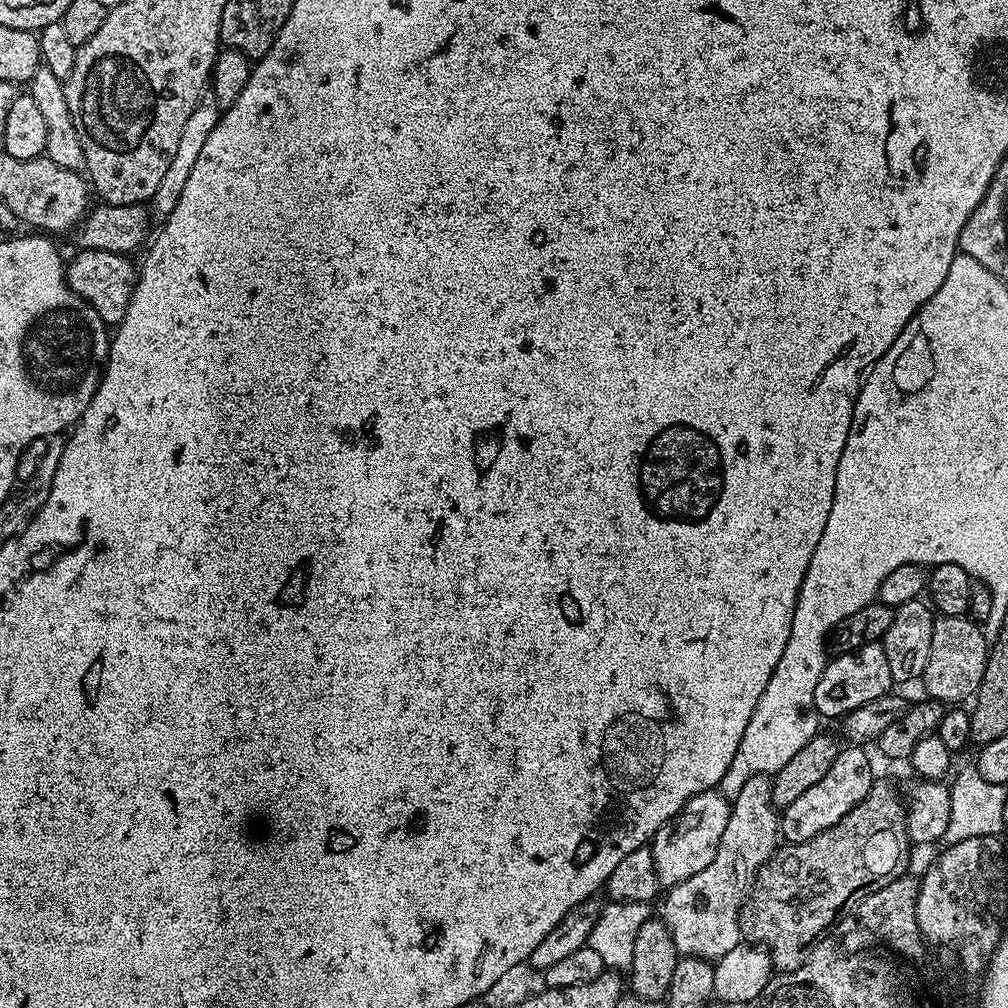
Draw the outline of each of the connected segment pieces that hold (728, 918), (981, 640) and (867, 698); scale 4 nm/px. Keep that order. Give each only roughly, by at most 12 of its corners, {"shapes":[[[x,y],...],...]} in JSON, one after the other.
{"shapes":[[[769,777],[735,793],[710,866],[667,889],[680,956],[715,962],[781,839]],[[937,615],[922,677],[945,706],[980,691],[990,640],[975,619]],[[883,643],[829,659],[814,689],[821,717],[889,695]]]}

